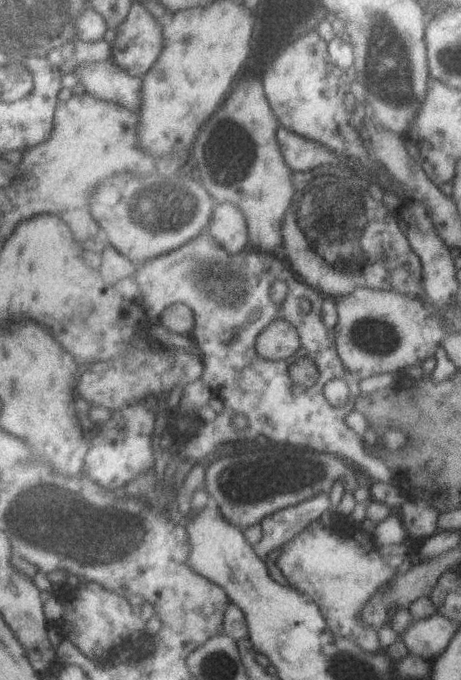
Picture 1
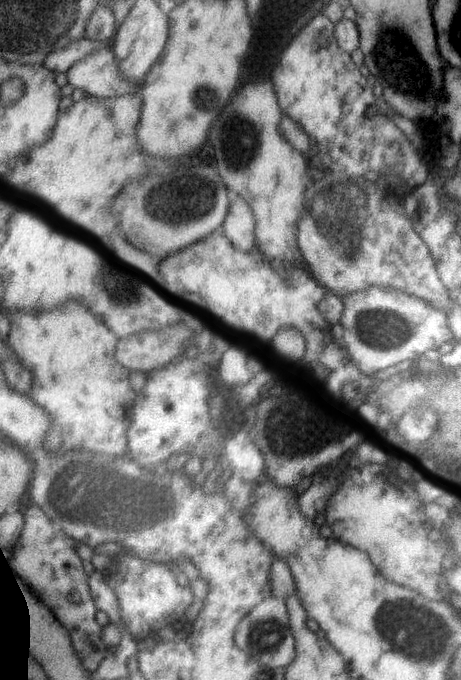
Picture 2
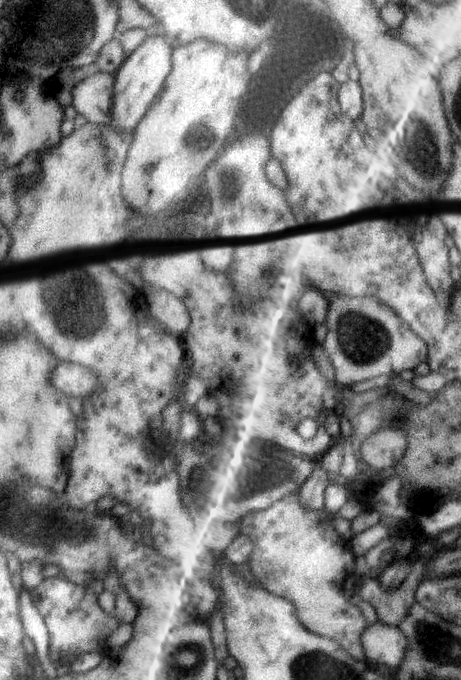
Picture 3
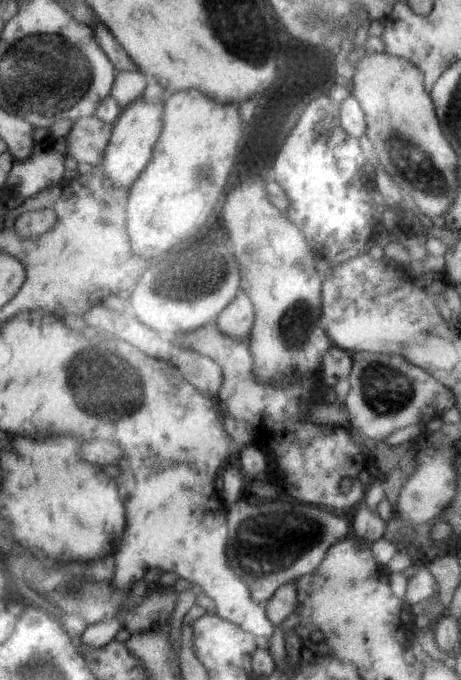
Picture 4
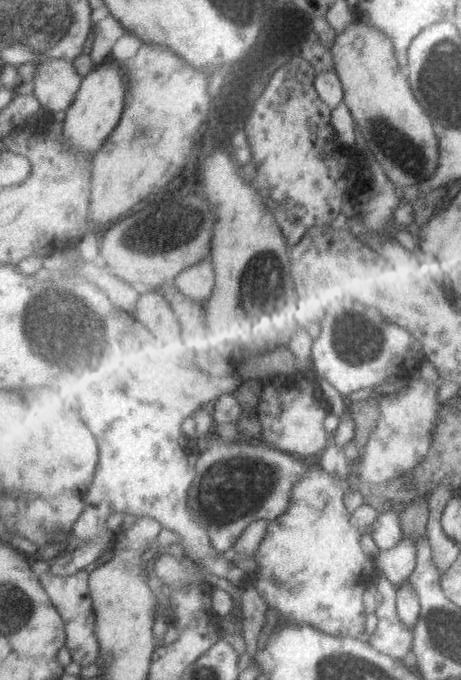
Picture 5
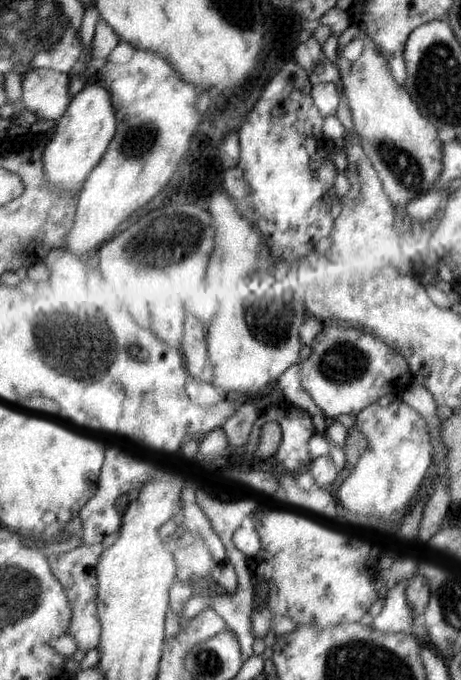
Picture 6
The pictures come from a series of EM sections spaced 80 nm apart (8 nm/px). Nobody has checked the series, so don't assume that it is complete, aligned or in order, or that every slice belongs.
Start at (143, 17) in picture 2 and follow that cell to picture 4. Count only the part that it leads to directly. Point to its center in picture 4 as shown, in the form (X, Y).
(135, 133)

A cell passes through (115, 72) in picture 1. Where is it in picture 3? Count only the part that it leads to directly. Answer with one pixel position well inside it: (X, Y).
(95, 99)

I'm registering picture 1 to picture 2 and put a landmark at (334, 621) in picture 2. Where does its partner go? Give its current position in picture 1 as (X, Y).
(283, 662)

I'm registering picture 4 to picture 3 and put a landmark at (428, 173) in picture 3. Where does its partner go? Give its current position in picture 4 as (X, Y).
(430, 185)

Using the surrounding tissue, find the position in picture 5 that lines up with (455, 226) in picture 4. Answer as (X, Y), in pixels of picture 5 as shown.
(424, 191)

